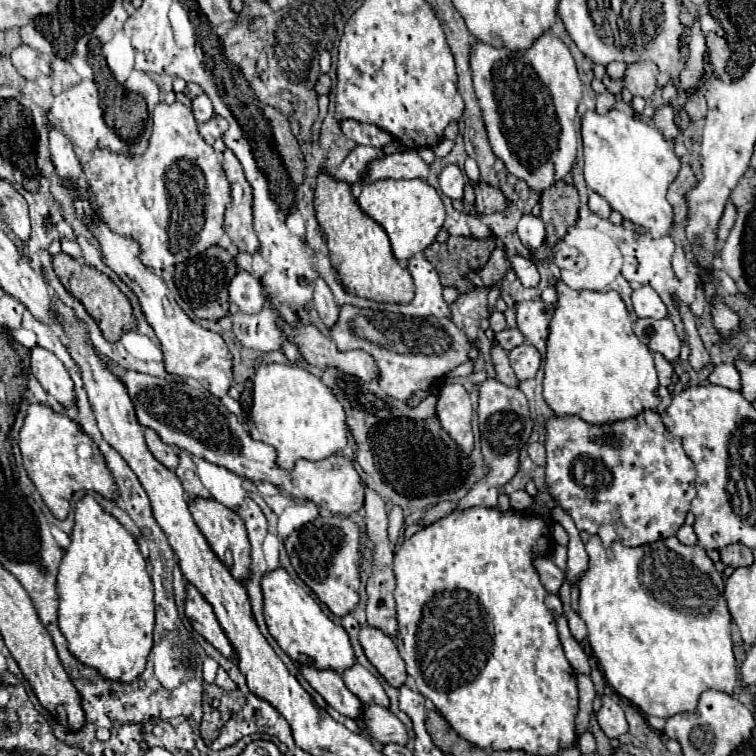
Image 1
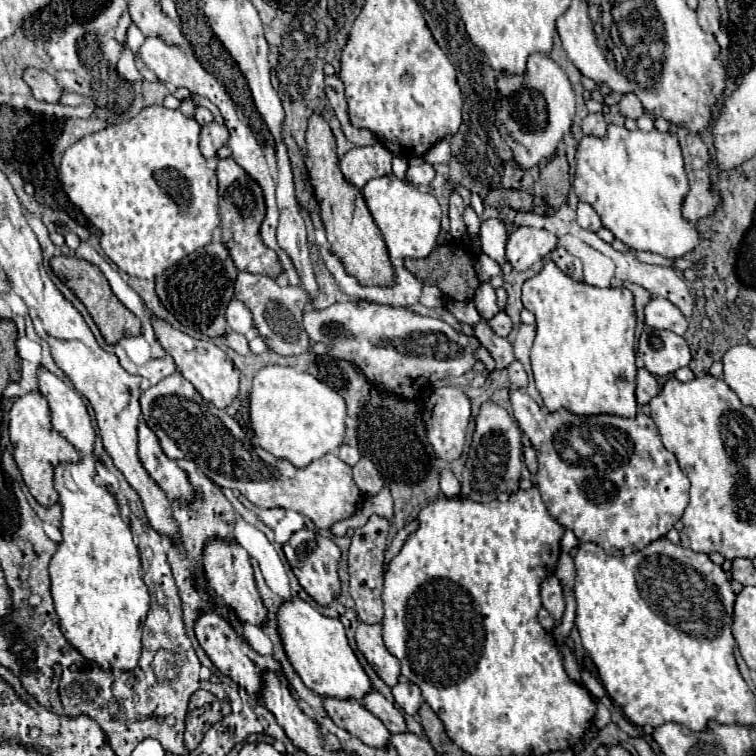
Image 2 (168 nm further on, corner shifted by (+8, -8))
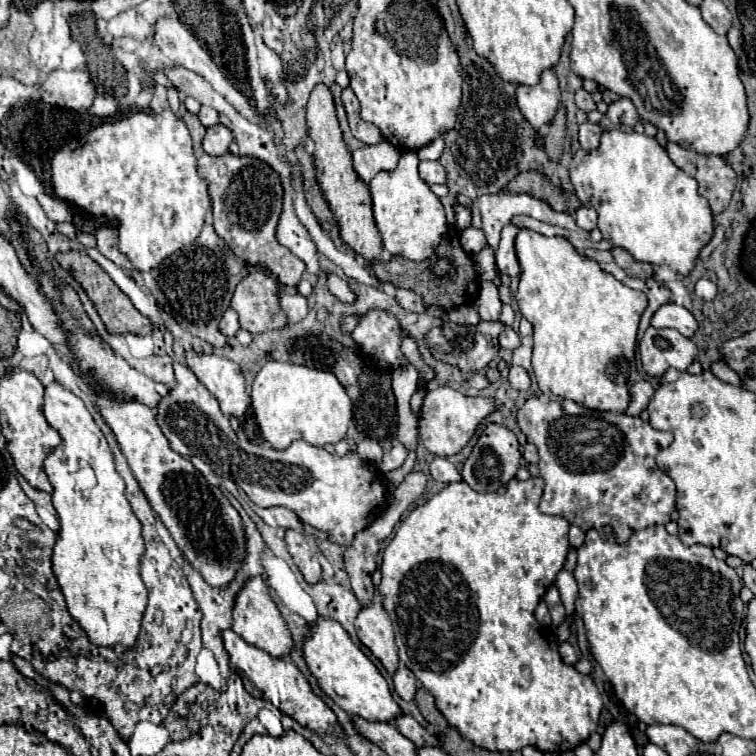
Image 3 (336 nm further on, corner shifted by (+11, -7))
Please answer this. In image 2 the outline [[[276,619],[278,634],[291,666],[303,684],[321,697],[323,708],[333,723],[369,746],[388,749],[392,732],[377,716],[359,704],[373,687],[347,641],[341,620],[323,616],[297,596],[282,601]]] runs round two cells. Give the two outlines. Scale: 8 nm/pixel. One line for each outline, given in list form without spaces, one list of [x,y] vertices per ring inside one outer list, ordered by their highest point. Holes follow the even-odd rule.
[[[301,598],[284,600],[276,612],[278,634],[291,666],[309,690],[335,699],[361,701],[373,689],[370,679],[361,667],[346,638],[341,620],[319,613]]]
[[[322,696],[321,700],[325,712],[339,728],[357,736],[361,742],[369,746],[388,749],[388,740],[392,732],[385,728],[377,716],[365,710],[358,700],[341,700],[325,696]]]

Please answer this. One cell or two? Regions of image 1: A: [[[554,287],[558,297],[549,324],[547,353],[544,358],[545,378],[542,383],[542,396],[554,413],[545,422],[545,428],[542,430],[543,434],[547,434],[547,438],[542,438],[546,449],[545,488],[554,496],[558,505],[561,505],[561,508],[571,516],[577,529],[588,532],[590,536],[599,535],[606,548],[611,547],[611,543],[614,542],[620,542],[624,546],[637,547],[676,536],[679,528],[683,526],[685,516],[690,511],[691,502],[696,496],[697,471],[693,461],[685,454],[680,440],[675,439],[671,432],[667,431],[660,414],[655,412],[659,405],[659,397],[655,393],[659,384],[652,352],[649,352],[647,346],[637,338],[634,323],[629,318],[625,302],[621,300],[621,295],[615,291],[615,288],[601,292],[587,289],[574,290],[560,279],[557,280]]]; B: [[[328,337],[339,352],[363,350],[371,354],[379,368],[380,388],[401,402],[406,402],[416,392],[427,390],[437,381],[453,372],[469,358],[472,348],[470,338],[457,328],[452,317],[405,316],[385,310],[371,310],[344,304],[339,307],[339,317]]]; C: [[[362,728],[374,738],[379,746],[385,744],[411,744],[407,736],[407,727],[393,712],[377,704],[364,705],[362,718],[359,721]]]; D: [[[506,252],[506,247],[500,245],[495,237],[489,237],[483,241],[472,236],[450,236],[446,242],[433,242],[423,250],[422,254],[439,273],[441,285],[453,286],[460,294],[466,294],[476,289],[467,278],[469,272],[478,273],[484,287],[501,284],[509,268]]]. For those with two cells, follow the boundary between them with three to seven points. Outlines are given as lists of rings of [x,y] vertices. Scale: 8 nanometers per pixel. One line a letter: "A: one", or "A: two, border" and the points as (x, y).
A: two, border (654, 409), (645, 409), (632, 417), (607, 423), (589, 423), (576, 414), (554, 415)
B: one
C: one
D: two, border (498, 243), (492, 249), (486, 263), (479, 272)

